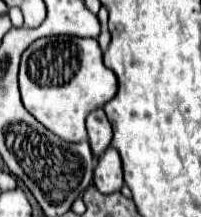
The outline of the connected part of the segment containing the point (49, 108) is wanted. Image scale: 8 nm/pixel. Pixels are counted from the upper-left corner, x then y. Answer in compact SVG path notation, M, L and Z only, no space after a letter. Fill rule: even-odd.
M44 37L34 41L22 55L18 81L24 107L48 131L70 143L86 139L84 121L88 113L104 107L118 91L118 79L102 63L98 41L82 37Z

